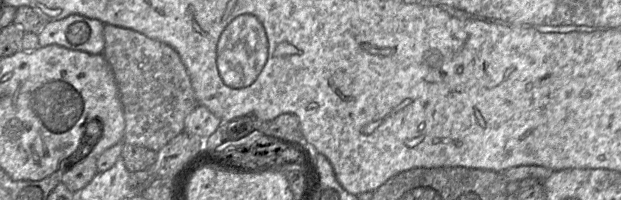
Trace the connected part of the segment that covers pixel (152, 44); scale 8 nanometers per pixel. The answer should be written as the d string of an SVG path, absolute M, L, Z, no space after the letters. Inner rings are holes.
M106 24L104 39L102 55L113 72L123 107L123 142L157 152L184 131L186 116L199 105L186 67L175 49L135 30Z

